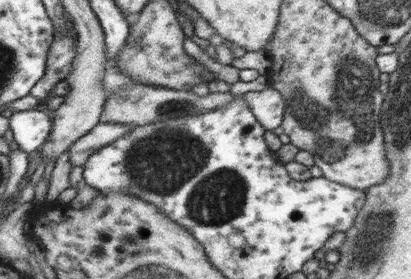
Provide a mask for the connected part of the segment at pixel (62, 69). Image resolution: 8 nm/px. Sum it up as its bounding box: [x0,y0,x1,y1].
[31,30,75,99]

